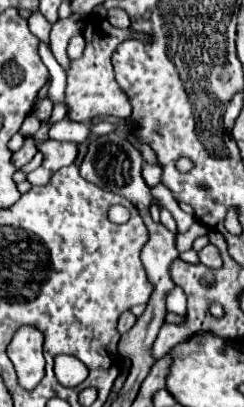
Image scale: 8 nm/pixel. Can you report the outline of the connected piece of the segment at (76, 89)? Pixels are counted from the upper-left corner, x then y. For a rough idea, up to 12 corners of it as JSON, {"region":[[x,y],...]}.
{"region":[[100,21],[70,63],[72,121],[130,117],[112,53],[130,29]]}

